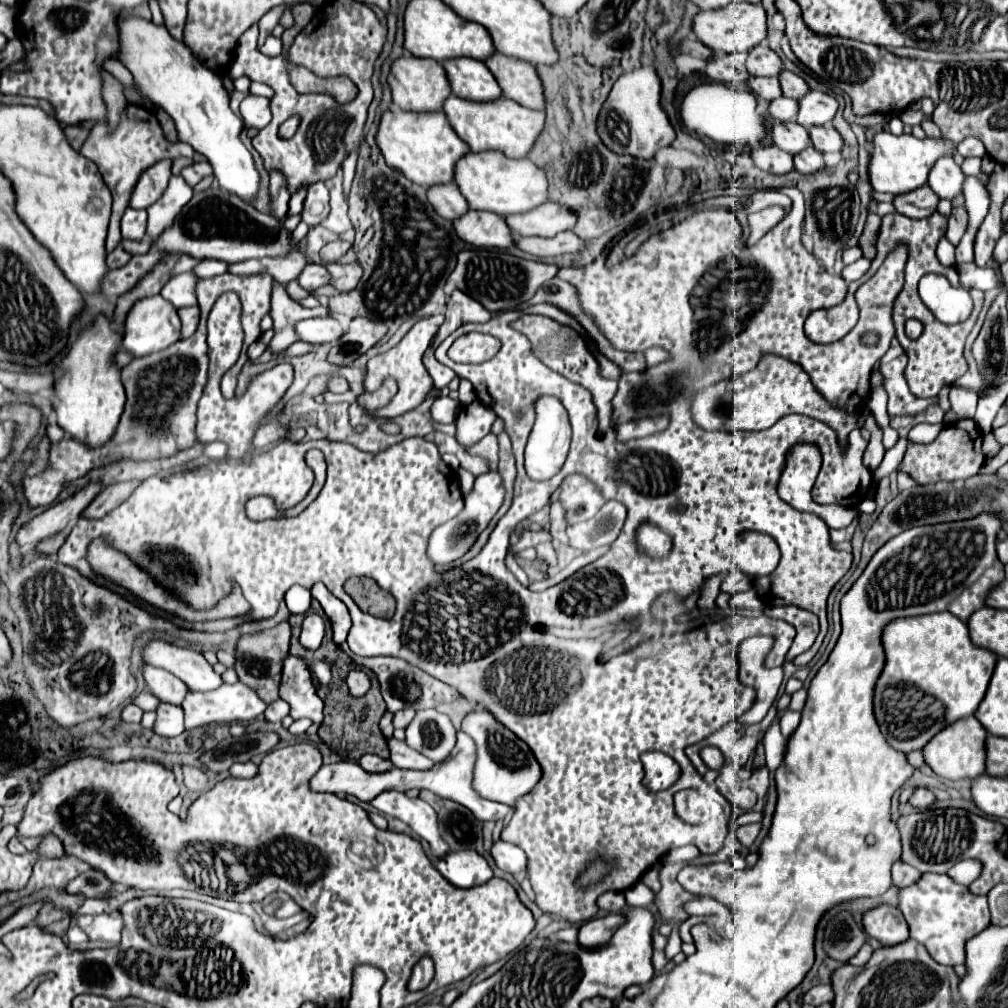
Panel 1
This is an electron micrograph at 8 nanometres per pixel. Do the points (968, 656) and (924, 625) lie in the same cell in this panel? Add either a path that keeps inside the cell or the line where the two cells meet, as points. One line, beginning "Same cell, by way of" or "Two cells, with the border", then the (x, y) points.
Same cell, by way of (967, 646)

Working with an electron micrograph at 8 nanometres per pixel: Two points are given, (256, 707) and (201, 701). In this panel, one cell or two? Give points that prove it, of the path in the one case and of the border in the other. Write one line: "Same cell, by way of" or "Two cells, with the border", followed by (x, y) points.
Same cell, by way of (251, 698), (218, 708)

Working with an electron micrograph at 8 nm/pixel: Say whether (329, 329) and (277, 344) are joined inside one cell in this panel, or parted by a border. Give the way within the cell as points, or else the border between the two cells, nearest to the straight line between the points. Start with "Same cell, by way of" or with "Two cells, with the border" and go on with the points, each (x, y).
Two cells, with the border (299, 340), (297, 334), (295, 333), (294, 327), (300, 320), (326, 317), (332, 314)

